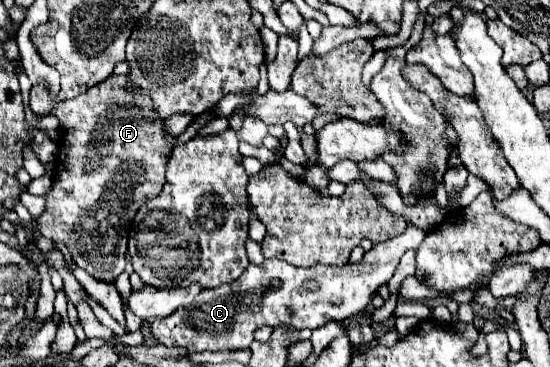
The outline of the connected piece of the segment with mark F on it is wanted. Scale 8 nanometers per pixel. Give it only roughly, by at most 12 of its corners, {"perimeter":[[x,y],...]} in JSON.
{"perimeter":[[109,75],[51,113],[37,219],[89,275],[125,269],[129,223],[177,137]]}

